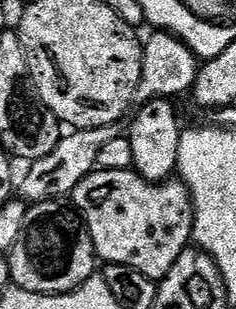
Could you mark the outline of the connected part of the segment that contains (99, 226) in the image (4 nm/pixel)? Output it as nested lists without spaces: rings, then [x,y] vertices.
[[[96,170],[75,188],[73,207],[89,230],[96,257],[104,265],[129,266],[129,270],[156,282],[166,278],[173,262],[193,240],[191,191],[178,178],[151,183],[134,170]]]

